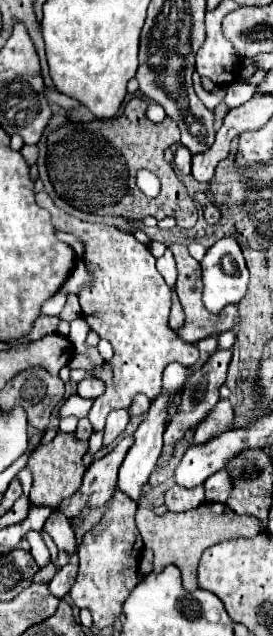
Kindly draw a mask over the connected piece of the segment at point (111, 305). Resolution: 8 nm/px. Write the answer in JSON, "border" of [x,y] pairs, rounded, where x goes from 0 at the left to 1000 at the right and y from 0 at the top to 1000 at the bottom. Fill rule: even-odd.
{"border":[[[136,303],[136,322],[187,335],[201,363],[260,366],[311,385],[311,420],[333,429],[333,445],[282,461],[297,498],[319,505],[333,520],[414,542],[414,561],[348,580],[315,557],[275,555],[245,575],[260,582],[319,582],[385,602],[385,618],[348,627],[326,646],[341,681],[377,678],[385,656],[407,643],[465,643],[502,618],[531,618],[546,631],[568,631],[590,621],[597,583],[626,568],[663,571],[692,586],[707,586],[707,577],[729,568],[729,552],[722,542],[663,536],[648,524],[619,517],[626,454],[568,423],[568,404],[538,385],[509,382],[480,366],[451,366],[407,354],[333,354],[267,344],[216,332],[172,303]]]}

